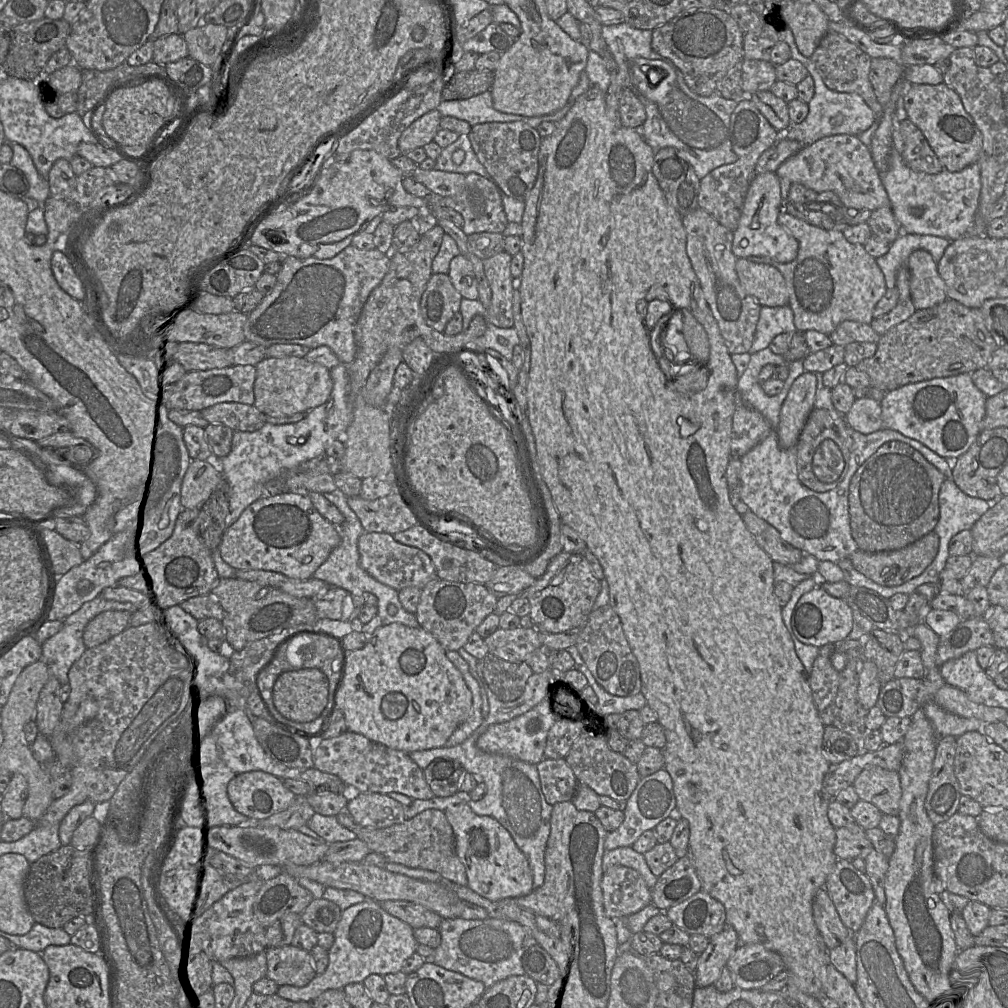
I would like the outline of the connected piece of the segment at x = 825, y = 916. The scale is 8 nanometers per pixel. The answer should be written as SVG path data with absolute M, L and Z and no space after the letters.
M821 888L816 893L812 909L814 922L829 949L840 946L854 933L841 921L825 888Z

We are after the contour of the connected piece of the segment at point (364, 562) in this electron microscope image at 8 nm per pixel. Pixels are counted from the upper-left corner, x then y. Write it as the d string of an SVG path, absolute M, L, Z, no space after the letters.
M364 532L358 540L361 567L374 579L396 591L406 587L423 589L430 581L440 579L431 558L422 550L397 542L388 533Z

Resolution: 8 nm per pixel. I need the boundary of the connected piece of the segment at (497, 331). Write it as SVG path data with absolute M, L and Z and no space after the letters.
M487 324L485 333L474 341L465 344L462 350L468 352L468 349L471 349L483 353L486 349L493 349L511 361L513 348L516 345L519 345L519 338L513 327L498 328L492 324Z

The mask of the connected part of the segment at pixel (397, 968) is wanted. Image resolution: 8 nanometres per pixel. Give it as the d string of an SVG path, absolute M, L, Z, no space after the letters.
M367 898L342 911L334 932L334 943L328 950L329 963L326 970L317 974L306 986L281 985L277 994L293 1002L311 1003L327 990L362 983L371 974L384 976L401 972L404 962L416 952L418 945L414 929L409 924L387 913L377 901Z

